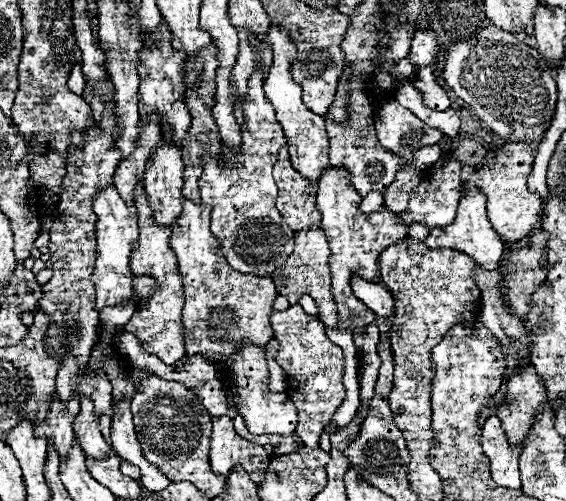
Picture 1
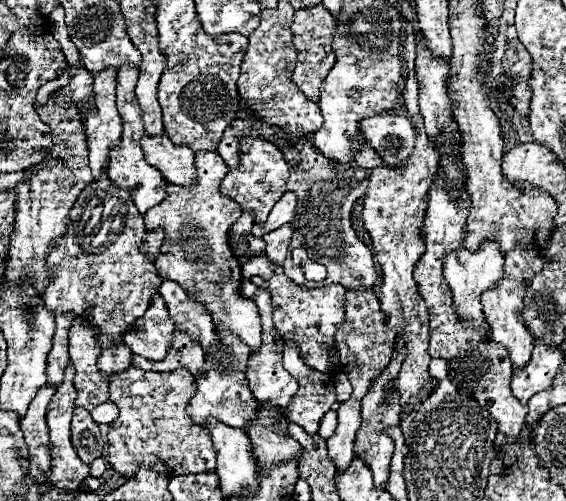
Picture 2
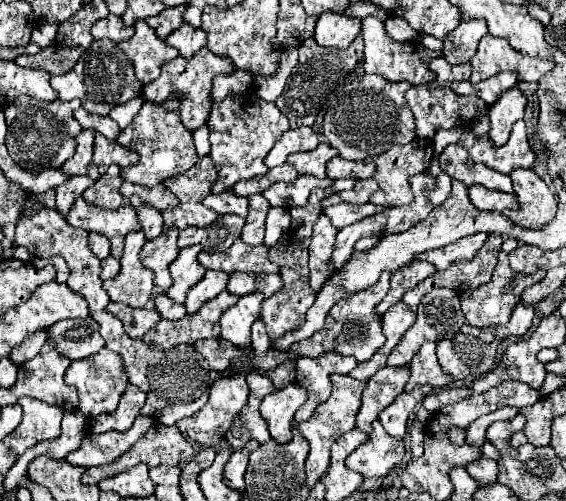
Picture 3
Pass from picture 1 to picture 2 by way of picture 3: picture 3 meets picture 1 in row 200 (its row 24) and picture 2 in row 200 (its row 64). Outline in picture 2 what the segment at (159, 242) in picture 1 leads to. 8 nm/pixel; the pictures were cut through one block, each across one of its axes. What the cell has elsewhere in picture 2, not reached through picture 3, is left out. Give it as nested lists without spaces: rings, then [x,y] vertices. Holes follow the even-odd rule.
[[[124,64],[118,70],[118,112],[122,116],[122,136],[120,136],[120,144],[116,148],[112,148],[110,152],[110,164],[108,164],[108,176],[112,178],[112,182],[116,182],[120,188],[130,190],[132,200],[136,204],[136,208],[140,210],[140,214],[144,214],[148,208],[154,208],[156,204],[160,204],[166,196],[164,192],[164,178],[162,174],[152,168],[140,148],[140,136],[144,134],[144,126],[142,126],[142,118],[140,118],[140,108],[136,104],[136,96],[134,96],[134,88],[136,88],[136,80],[138,80],[138,68],[132,64]]]

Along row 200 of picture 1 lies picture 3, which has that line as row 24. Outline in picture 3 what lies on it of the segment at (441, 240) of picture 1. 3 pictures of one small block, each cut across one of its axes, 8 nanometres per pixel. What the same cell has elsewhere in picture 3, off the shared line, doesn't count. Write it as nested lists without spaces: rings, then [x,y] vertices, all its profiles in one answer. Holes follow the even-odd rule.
[[[480,18],[462,20],[460,26],[452,30],[448,38],[444,38],[444,58],[452,64],[468,62],[476,54],[478,42],[484,34],[488,34],[488,30],[486,22],[482,22]]]

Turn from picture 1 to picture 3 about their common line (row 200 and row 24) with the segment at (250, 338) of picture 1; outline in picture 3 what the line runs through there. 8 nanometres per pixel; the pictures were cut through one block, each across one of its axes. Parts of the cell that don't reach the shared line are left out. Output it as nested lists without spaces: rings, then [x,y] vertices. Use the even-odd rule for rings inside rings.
[[[184,22],[178,30],[174,30],[166,42],[170,46],[174,46],[180,56],[184,58],[190,58],[192,54],[196,54],[202,46],[206,46],[206,30],[204,28],[194,28],[192,24]]]

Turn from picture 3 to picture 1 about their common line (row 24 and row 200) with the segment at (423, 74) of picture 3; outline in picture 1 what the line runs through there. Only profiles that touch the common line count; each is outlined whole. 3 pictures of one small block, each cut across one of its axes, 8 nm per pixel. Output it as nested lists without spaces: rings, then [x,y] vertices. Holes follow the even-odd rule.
[[[378,190],[368,192],[360,202],[360,212],[362,214],[372,214],[372,212],[378,212],[380,208],[384,208],[384,198]]]

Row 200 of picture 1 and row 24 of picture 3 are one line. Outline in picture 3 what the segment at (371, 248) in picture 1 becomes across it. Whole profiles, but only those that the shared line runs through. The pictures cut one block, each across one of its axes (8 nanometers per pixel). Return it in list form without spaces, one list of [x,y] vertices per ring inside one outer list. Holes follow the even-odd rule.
[[[324,12],[316,22],[316,42],[328,48],[346,48],[361,32],[360,18]]]

